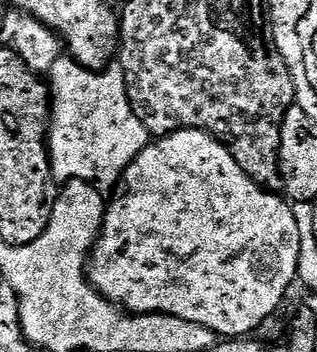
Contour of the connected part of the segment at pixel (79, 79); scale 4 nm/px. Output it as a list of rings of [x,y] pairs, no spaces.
[[[62,55],[48,71],[47,84],[51,90],[52,114],[47,144],[53,175],[61,183],[87,181],[102,191],[112,190],[125,176],[125,168],[151,143],[151,135],[135,115],[125,88],[125,71],[113,63],[104,71],[93,72],[78,65],[69,55]]]

